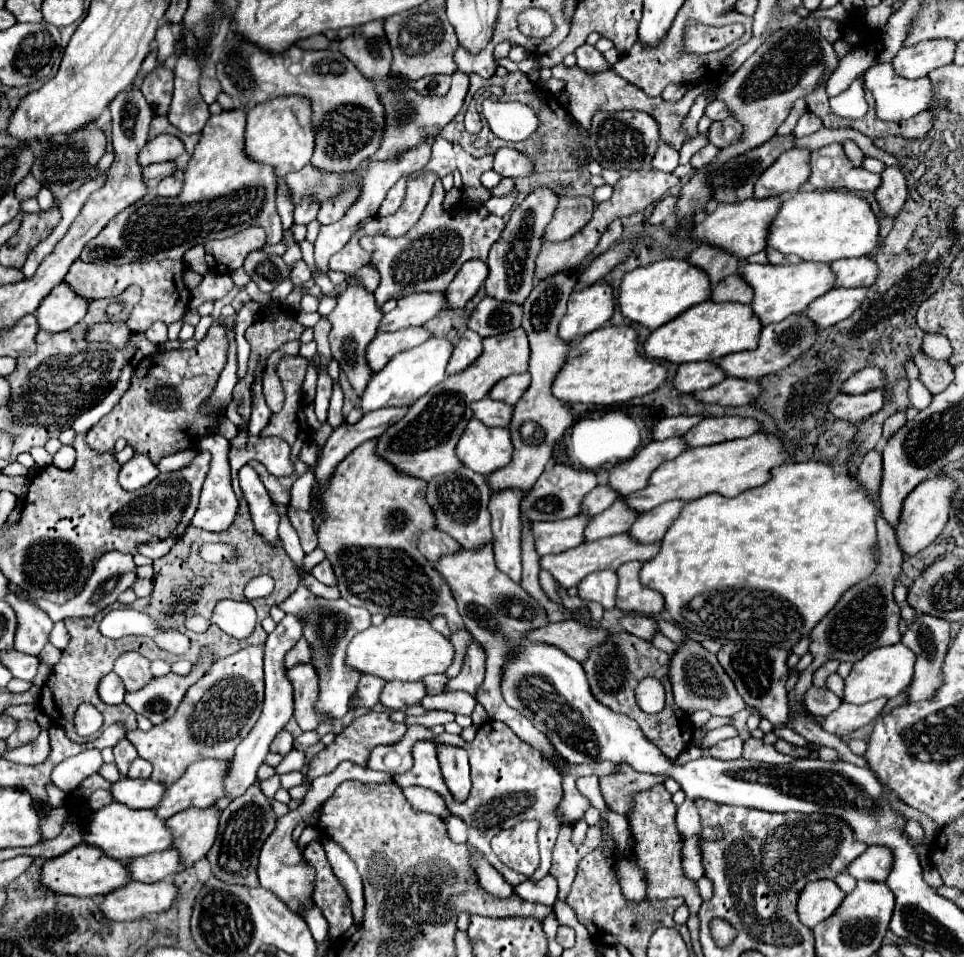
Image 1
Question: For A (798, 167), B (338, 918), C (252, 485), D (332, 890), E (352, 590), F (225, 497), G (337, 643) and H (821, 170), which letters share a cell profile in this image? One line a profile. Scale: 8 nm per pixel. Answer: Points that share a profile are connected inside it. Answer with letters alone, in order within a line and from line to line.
A
B D
C
E
F
G
H

